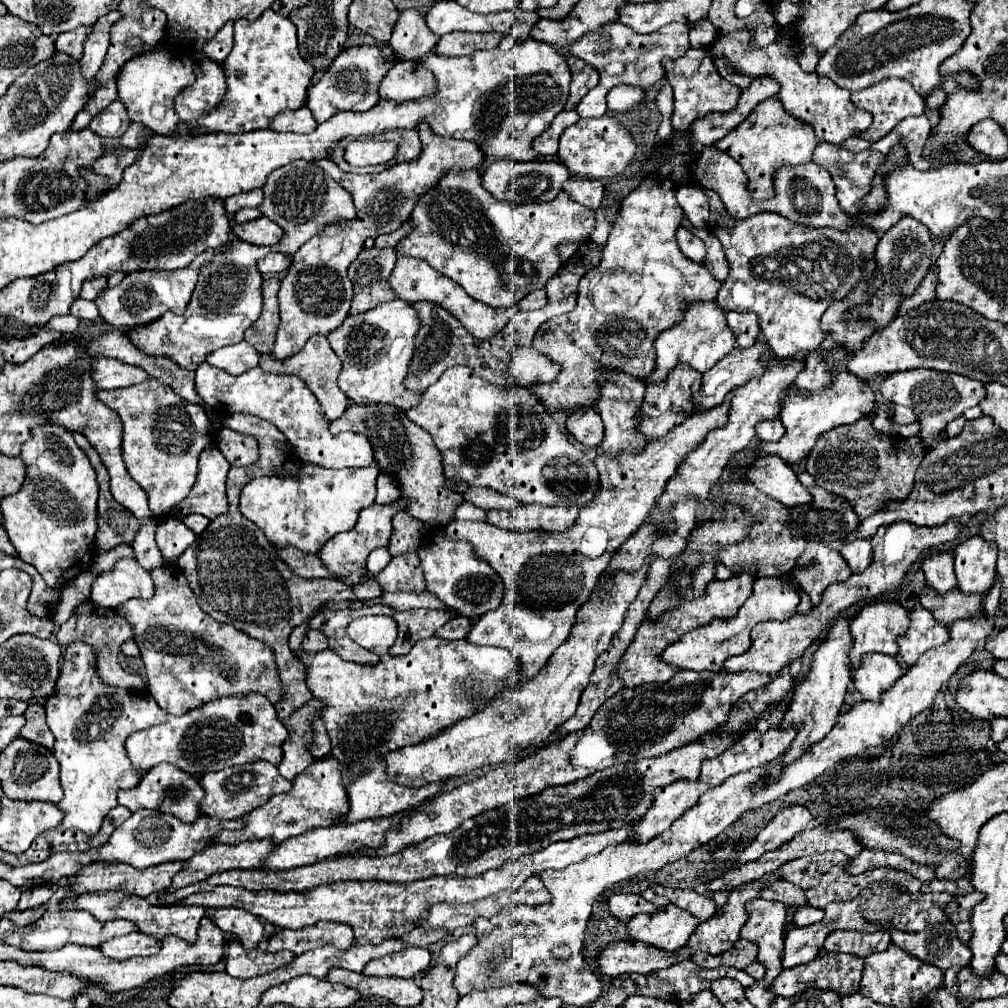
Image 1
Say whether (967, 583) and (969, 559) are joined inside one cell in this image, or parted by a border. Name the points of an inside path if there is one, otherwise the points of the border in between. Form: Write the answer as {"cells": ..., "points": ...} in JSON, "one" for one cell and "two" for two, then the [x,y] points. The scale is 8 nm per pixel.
{"cells":"one","points":[[969,571]]}

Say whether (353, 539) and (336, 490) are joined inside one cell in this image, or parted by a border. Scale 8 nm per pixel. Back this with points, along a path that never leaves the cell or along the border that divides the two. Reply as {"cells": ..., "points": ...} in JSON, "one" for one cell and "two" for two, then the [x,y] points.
{"cells":"two","points":[[316,555],[332,536],[352,530],[358,521],[359,513],[364,508],[375,503]]}

